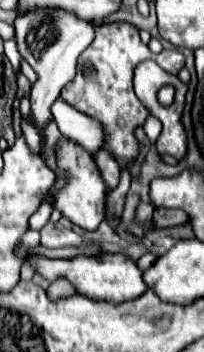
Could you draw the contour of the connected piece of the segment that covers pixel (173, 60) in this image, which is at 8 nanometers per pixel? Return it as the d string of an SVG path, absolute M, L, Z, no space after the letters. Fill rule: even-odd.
M94 21L94 31L96 31L96 39L80 55L76 77L62 89L60 97L66 103L74 105L78 111L88 113L102 121L106 131L104 147L116 155L120 167L126 167L128 161L136 159L138 155L138 141L134 137L134 129L140 127L150 115L148 109L140 103L140 99L132 91L134 67L146 59L156 59L156 63L164 71L178 75L178 71L184 67L184 57L178 49L162 51L160 55L154 55L148 49L148 45L140 41L138 29L126 21L112 21L112 23ZM112 55L118 55L118 61L108 61L112 59Z

